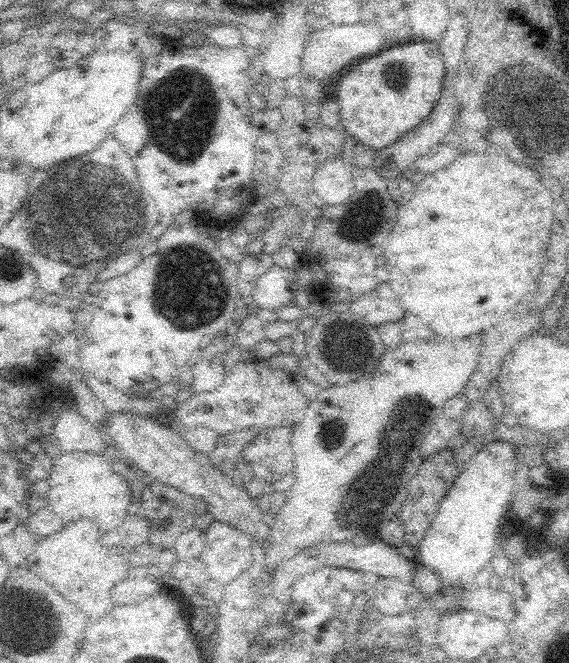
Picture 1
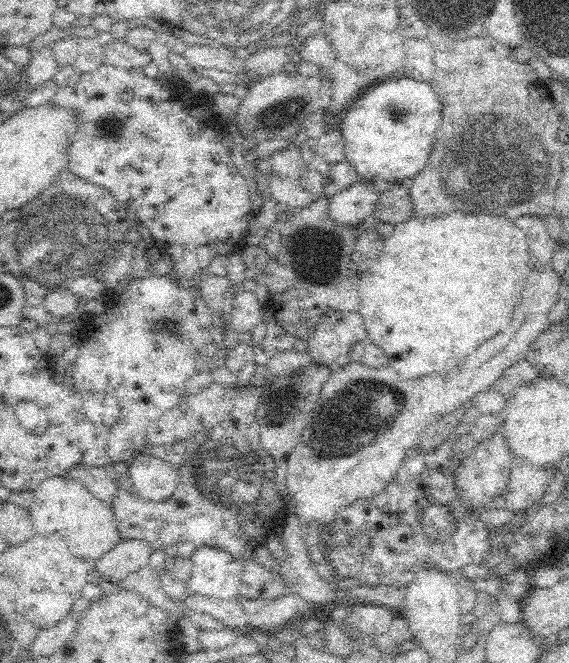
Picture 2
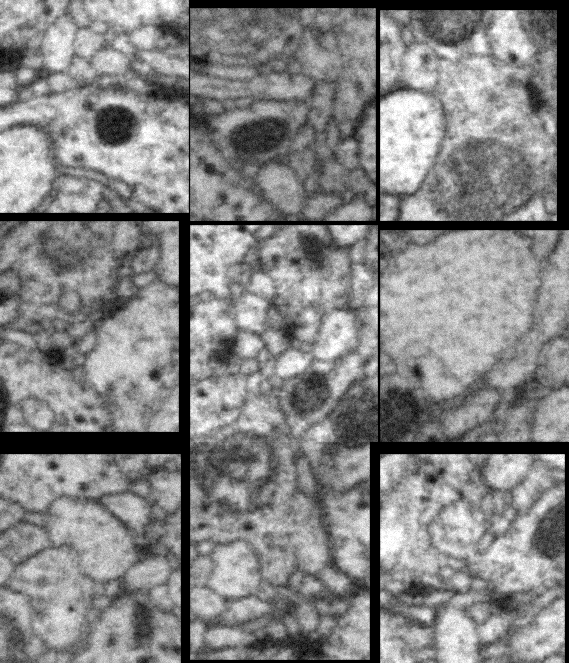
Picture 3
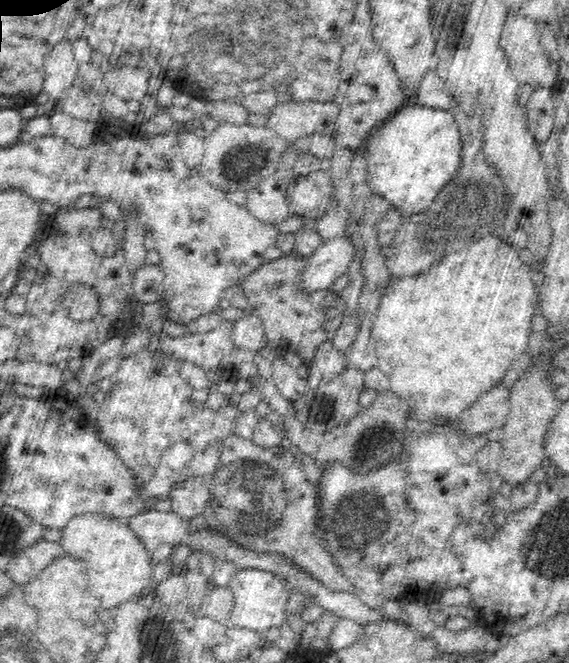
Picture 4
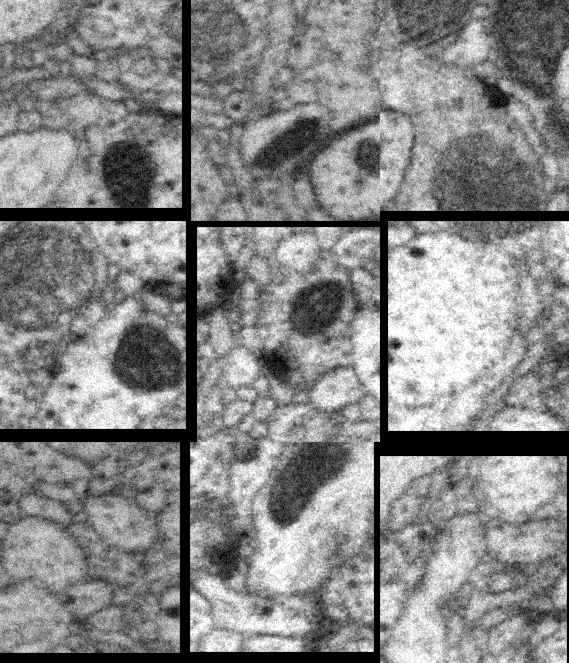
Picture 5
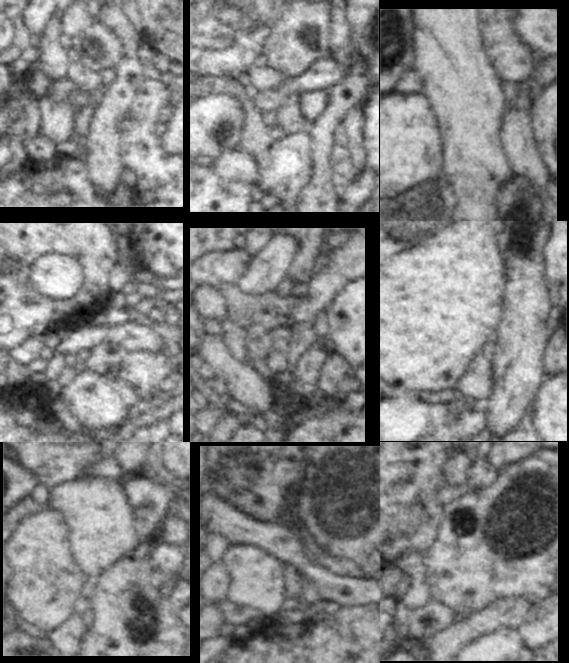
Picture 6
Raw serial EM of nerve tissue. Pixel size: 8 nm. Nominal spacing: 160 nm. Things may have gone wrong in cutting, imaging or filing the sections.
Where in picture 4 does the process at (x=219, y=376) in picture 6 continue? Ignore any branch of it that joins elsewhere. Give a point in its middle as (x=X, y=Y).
(x=373, y=440)

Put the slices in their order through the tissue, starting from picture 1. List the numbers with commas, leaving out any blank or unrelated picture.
1, 5, 2, 3, 4, 6

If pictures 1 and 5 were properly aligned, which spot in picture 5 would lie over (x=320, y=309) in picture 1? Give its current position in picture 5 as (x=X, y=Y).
(x=290, y=392)

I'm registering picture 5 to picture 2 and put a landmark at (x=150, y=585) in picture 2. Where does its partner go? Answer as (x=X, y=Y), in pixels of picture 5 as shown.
(x=125, y=624)

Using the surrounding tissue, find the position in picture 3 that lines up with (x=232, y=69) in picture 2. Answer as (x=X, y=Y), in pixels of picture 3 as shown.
(x=238, y=79)

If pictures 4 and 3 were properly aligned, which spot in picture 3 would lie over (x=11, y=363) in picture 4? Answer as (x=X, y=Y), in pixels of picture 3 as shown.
(x=0, y=322)

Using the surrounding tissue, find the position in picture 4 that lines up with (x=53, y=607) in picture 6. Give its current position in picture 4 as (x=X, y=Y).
(x=72, y=644)

